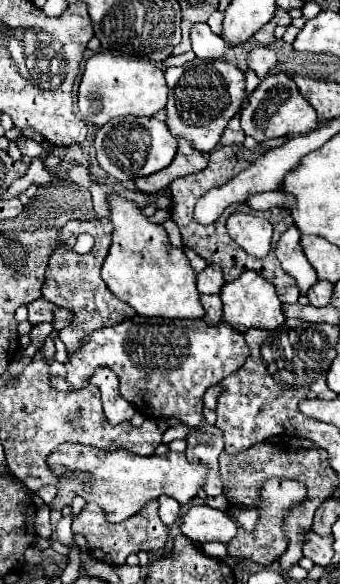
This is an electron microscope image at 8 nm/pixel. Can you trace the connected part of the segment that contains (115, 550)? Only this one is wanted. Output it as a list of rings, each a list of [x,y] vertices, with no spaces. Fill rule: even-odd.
[[[149,501],[139,513],[129,517],[123,523],[107,523],[103,515],[99,515],[99,507],[95,503],[87,503],[83,511],[73,519],[73,533],[81,533],[87,539],[87,545],[97,561],[109,565],[123,565],[131,553],[139,551],[159,551],[167,547],[167,533],[169,529],[161,523],[157,515],[157,501]]]

